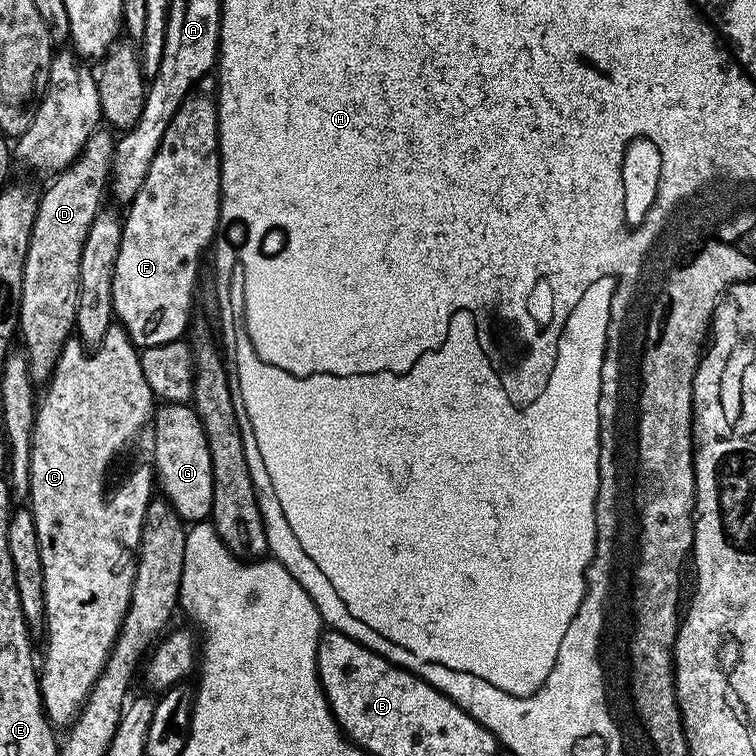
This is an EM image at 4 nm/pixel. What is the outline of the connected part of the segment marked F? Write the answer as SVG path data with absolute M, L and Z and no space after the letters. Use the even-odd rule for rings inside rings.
M193 91L182 102L182 106L174 114L166 134L156 151L156 157L150 162L150 170L146 174L146 182L138 190L131 204L127 205L126 215L122 223L122 242L118 250L118 262L114 266L114 294L112 295L112 310L119 327L126 330L126 334L132 339L137 349L143 350L150 346L158 346L166 342L174 342L181 339L189 331L190 321L193 319L192 299L196 296L196 279L200 276L200 255L204 251L213 247L216 239L216 233L220 228L222 221L220 218L220 147L218 146L218 118L221 114L217 112L217 97L210 94Z

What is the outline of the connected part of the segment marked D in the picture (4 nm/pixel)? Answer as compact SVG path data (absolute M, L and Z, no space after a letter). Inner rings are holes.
M106 128L93 132L75 162L57 173L53 177L54 182L40 196L24 259L17 309L18 332L24 342L22 346L33 383L47 383L65 342L75 329L79 263L90 225L102 207L102 196L104 192L106 194L110 180L116 141L111 134Z

